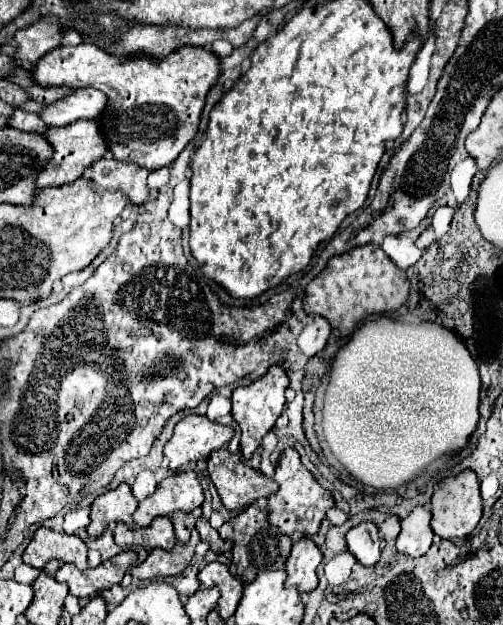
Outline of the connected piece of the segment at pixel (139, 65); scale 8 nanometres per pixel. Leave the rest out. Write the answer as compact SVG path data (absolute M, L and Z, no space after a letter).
M83 42L79 46L53 48L31 72L41 86L77 88L71 96L49 104L39 114L47 126L67 126L77 120L99 120L103 116L99 124L113 156L157 170L175 162L181 150L193 140L207 92L221 76L221 58L201 46L181 46L161 60L149 56L125 58Z

